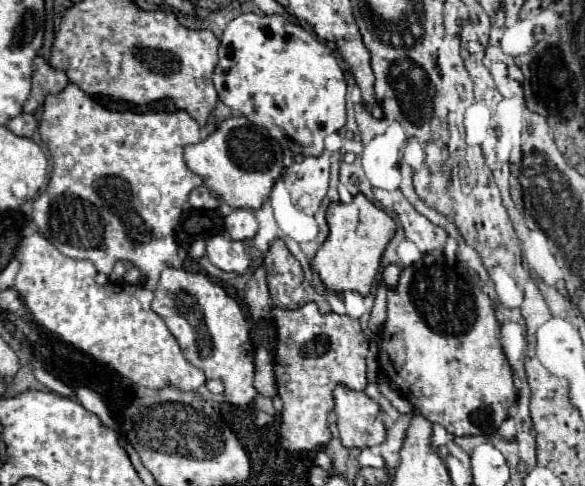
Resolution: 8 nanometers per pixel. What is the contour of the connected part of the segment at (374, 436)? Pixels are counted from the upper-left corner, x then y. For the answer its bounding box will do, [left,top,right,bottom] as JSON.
[334,385,386,449]

